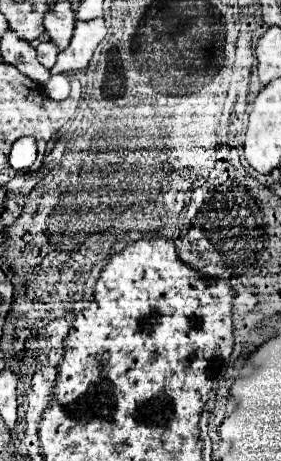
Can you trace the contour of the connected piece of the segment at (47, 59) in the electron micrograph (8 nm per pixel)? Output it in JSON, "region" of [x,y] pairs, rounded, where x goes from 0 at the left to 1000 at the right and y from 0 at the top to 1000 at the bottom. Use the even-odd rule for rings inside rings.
{"region":[[[174,85],[174,89],[153,89],[139,102],[132,102],[132,128],[139,128],[139,137],[146,141],[160,141],[160,145],[189,145],[196,141],[196,128],[203,128],[203,98]]]}

